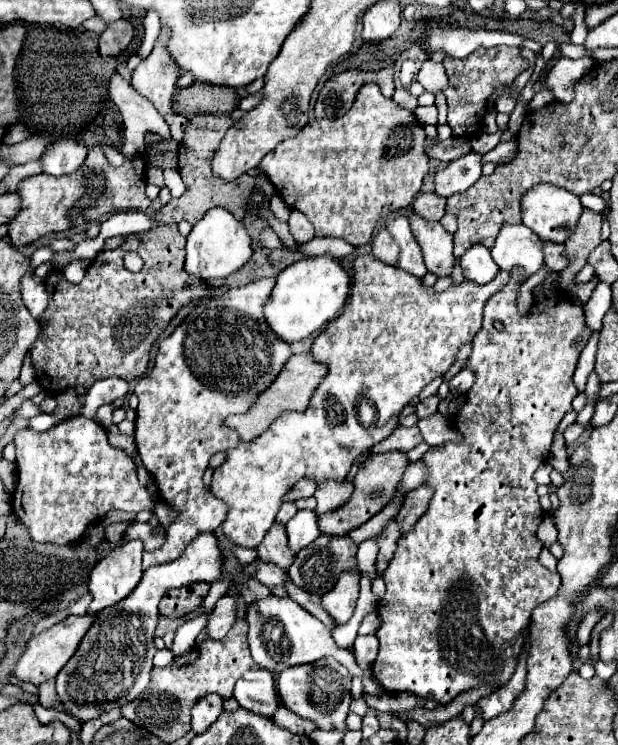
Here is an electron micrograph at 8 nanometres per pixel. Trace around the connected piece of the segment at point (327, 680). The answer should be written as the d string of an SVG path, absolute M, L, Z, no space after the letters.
M324 657L316 663L290 667L288 671L282 671L276 677L278 693L290 711L298 713L300 717L306 717L318 725L318 729L344 729L346 727L346 715L350 707L350 673L344 665L340 665L332 657Z

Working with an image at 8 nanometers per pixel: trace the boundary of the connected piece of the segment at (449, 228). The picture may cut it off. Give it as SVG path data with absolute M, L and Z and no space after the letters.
M446 213L440 223L428 223L426 219L416 219L416 215L410 215L410 225L418 245L422 247L428 271L434 273L436 277L448 277L452 275L456 261L452 255L450 234L454 234L457 230L457 217Z

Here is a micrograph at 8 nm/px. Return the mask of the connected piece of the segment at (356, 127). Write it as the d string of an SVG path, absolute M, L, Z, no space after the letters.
M368 83L360 87L352 109L344 117L310 121L304 131L268 153L258 169L270 179L288 207L302 211L310 219L318 237L342 237L360 247L372 239L372 231L382 217L406 209L414 201L428 173L428 161L426 133L416 115L384 97L376 83Z

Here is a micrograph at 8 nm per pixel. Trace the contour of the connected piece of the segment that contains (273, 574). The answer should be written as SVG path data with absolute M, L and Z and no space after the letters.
M258 561L258 573L256 573L256 579L260 583L264 583L266 587L270 587L270 591L278 597L286 597L286 589L284 589L284 583L288 579L288 573L280 567L272 567L272 565L266 565L262 561Z

